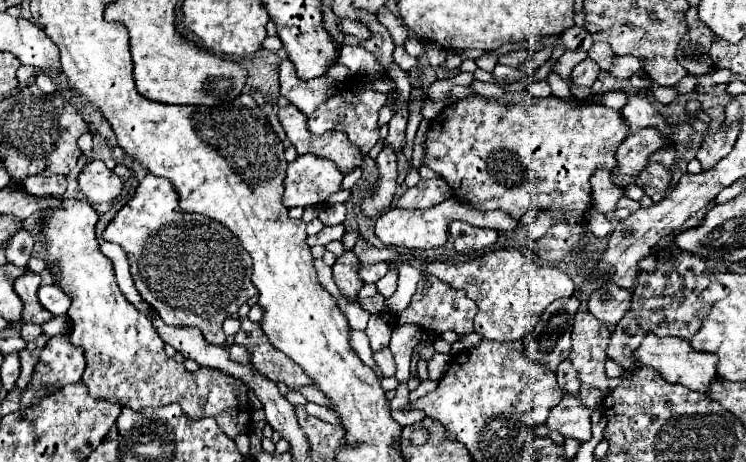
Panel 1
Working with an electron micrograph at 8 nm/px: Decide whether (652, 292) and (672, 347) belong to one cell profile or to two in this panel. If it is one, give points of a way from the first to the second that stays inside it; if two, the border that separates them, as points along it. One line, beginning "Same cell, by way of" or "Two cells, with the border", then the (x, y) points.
Two cells, with the border (641, 366), (639, 359), (636, 359), (635, 352), (649, 332), (655, 333), (660, 337), (683, 337), (690, 341)

